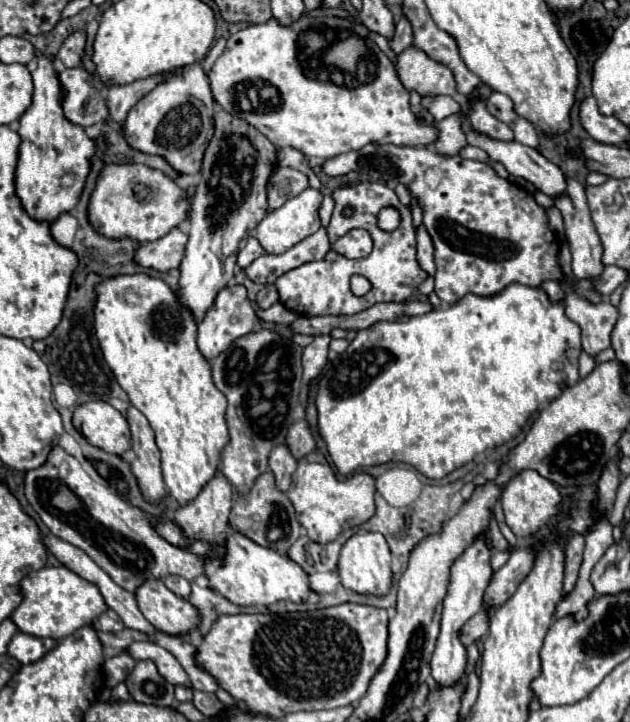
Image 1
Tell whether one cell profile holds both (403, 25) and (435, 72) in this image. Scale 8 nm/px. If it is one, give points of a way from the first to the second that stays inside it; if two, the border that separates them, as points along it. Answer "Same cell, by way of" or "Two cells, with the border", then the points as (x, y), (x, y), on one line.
Two cells, with the border (397, 55), (401, 54), (404, 50), (406, 50), (406, 48), (408, 48), (408, 46), (412, 45)

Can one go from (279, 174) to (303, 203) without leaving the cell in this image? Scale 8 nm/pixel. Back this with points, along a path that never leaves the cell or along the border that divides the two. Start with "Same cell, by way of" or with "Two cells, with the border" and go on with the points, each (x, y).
Two cells, with the border (269, 211), (277, 210), (288, 202), (290, 198), (294, 198), (294, 196), (297, 196), (309, 187)

